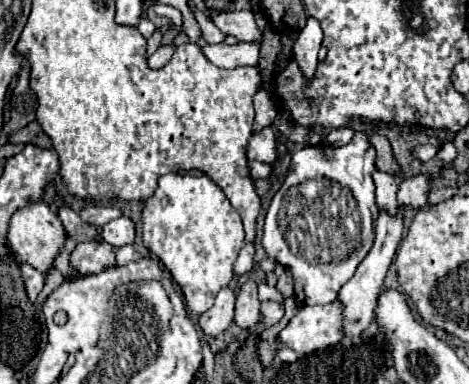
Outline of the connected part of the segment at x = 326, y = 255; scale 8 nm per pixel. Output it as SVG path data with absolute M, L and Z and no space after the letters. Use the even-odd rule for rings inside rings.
M358 132L350 144L334 148L328 144L306 146L292 154L290 174L286 176L280 190L274 194L266 212L262 246L266 254L272 254L276 262L290 268L294 278L294 298L300 304L316 306L330 304L338 298L340 288L354 276L356 266L366 258L374 242L374 158L376 152L364 132Z

